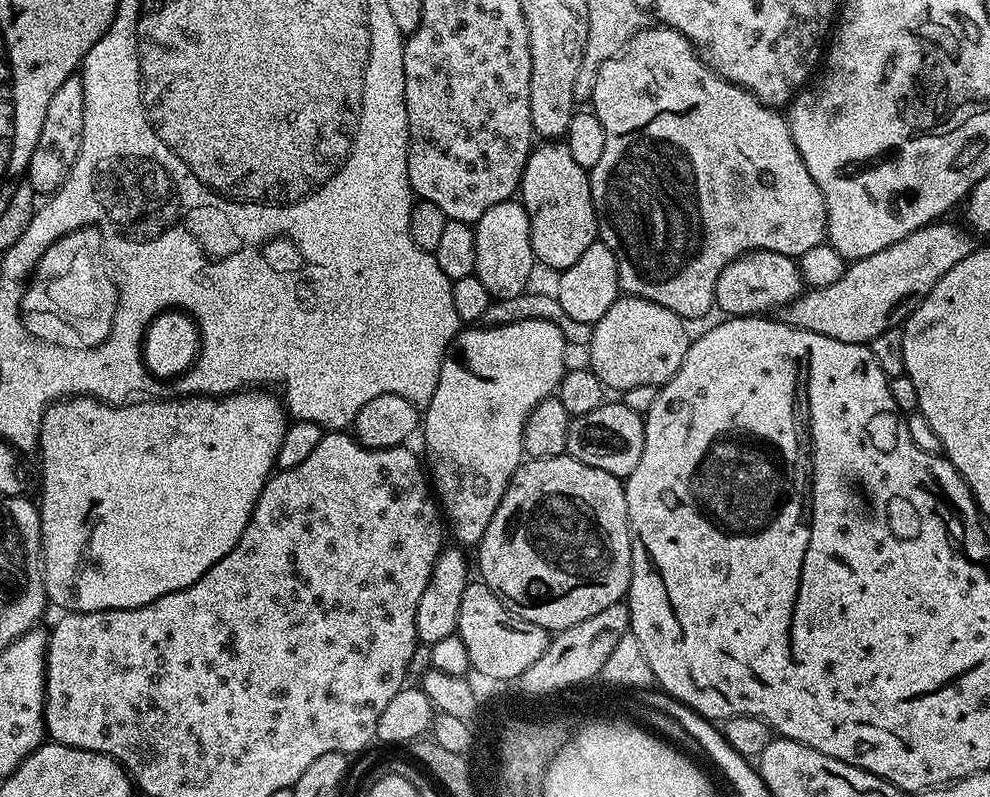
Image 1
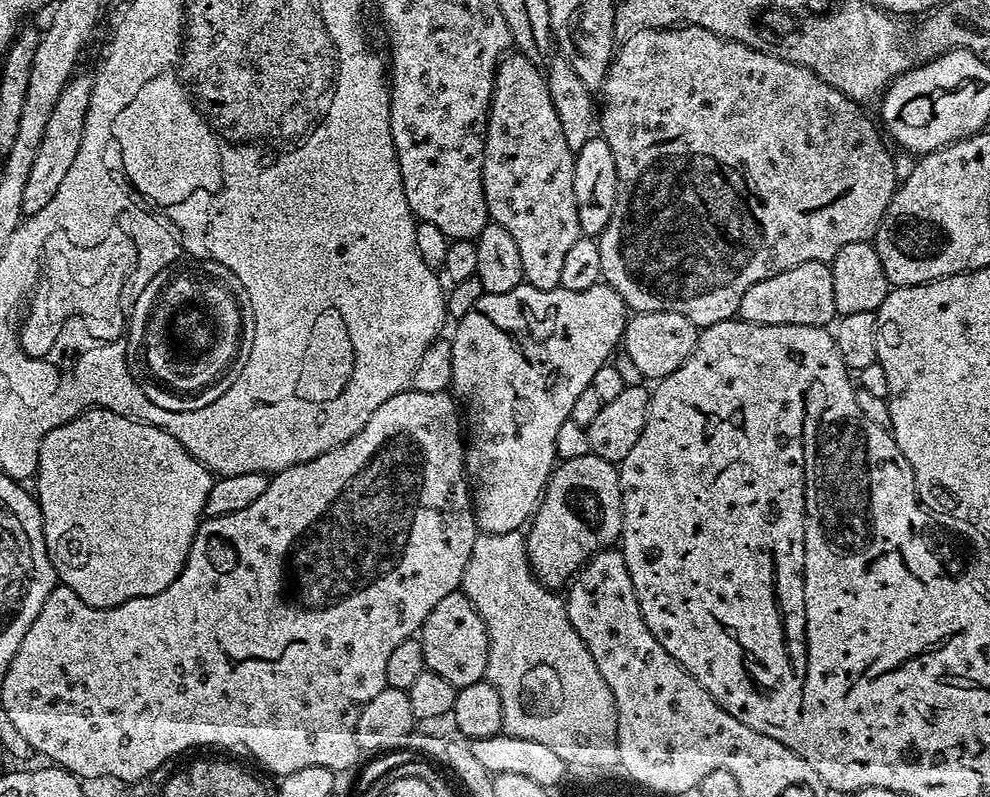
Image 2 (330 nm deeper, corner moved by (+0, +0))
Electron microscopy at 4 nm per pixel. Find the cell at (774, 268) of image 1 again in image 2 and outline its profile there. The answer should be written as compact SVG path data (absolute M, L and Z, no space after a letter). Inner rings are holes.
M806 262L802 266L794 266L794 270L774 274L774 278L756 282L742 296L738 316L751 324L770 326L789 324L823 328L831 325L838 316L834 306L834 278L831 267L825 262Z

